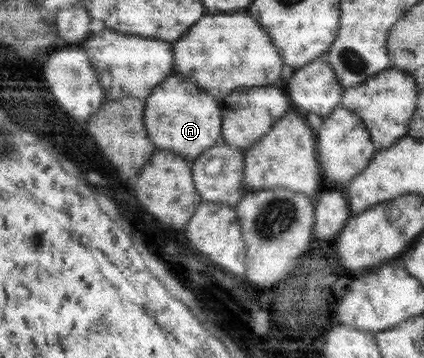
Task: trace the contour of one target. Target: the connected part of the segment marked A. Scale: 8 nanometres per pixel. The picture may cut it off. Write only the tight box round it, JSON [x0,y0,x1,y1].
[143,75,221,163]

